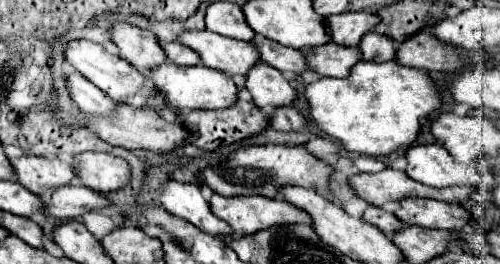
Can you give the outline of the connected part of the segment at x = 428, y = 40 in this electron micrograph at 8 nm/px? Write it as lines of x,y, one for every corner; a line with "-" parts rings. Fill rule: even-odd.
418,31
412,39
404,41
396,49
396,63
424,71
458,71
464,67
464,59
448,45
440,43
430,31

